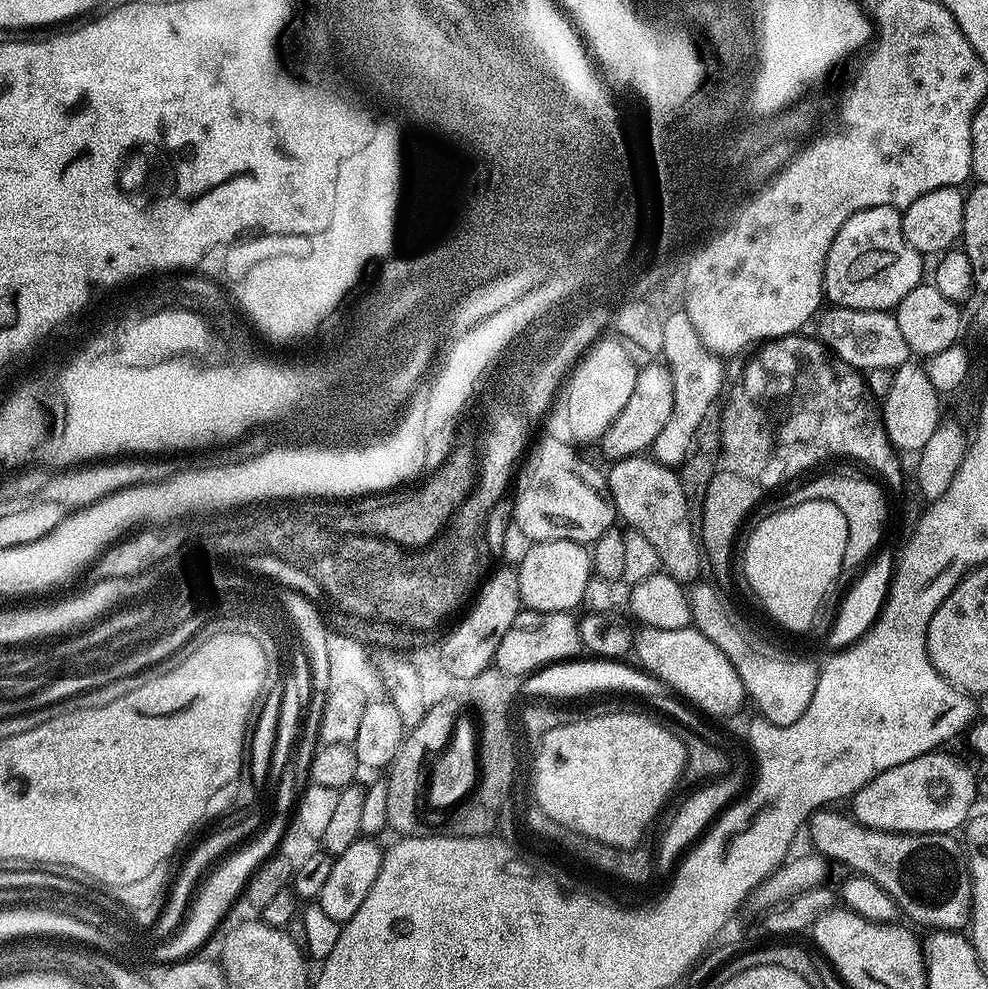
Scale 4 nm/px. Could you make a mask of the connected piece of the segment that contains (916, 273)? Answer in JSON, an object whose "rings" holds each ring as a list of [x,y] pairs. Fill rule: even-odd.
{"rings":[[[874,206],[854,213],[838,230],[824,263],[824,295],[829,305],[837,308],[889,311],[925,279],[925,257],[906,242],[902,234],[902,212],[890,206]]]}

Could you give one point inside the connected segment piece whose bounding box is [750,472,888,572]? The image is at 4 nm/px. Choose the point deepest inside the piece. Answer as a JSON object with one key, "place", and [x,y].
{"place":[862,502]}

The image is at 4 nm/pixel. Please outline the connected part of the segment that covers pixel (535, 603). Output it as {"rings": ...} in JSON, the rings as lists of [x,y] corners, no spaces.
{"rings":[[[555,540],[527,545],[520,568],[516,572],[520,602],[533,612],[572,612],[584,602],[586,582],[593,579],[592,557],[589,549],[578,542]]]}

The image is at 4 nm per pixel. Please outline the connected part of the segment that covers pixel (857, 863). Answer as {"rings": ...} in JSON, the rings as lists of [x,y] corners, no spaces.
{"rings":[[[817,810],[813,812],[806,825],[806,833],[808,832],[809,838],[812,839],[813,846],[816,847],[813,849],[815,849],[819,855],[830,862],[837,860],[840,864],[849,864],[849,866],[852,867],[851,871],[853,873],[878,882],[878,886],[882,886],[882,890],[886,890],[886,894],[890,894],[890,898],[895,902],[897,909],[899,909],[903,915],[905,912],[905,914],[913,920],[913,922],[911,921],[913,925],[925,924],[928,930],[960,930],[963,929],[963,924],[965,927],[965,925],[969,923],[972,914],[972,876],[968,872],[966,849],[955,835],[946,832],[878,832],[874,828],[865,828],[864,825],[855,823],[851,815],[845,814],[845,816],[843,816],[840,812],[832,811],[836,810]]]}

